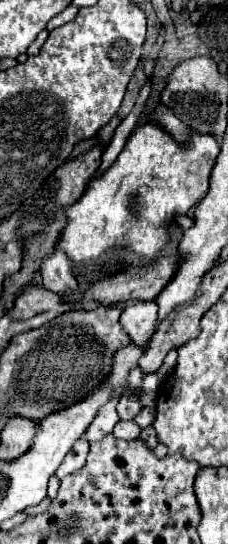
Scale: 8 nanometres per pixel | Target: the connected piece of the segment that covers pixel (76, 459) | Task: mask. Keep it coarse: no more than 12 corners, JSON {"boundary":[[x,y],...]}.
{"boundary":[[82,438],[66,454],[56,470],[62,480],[76,472],[86,460],[88,440]]}

